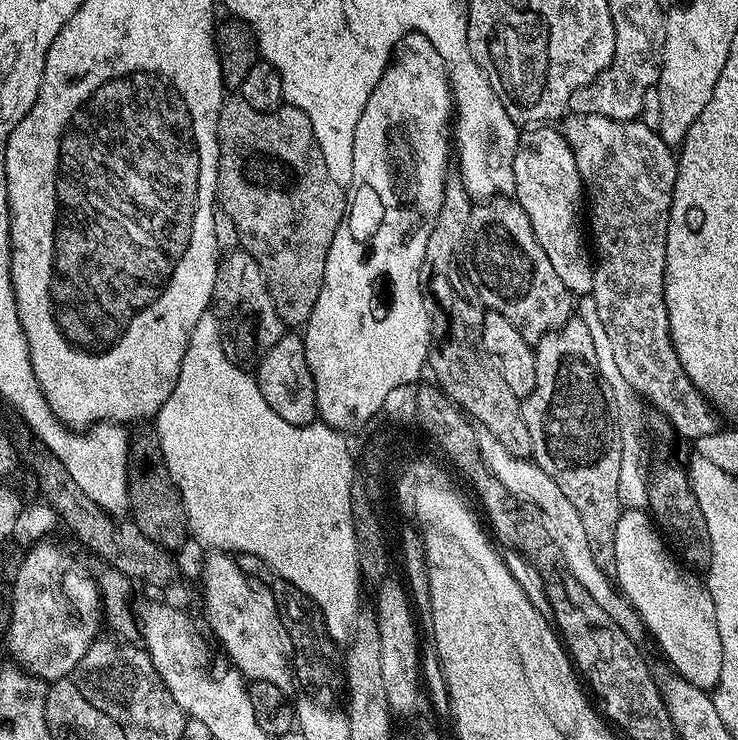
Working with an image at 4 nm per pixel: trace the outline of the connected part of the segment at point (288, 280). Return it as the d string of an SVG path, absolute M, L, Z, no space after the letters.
M228 98L220 108L216 137L216 199L219 211L230 214L238 230L239 247L248 252L260 267L260 275L268 282L268 293L280 321L285 326L303 326L310 314L314 314L314 302L318 302L318 294L322 290L330 242L334 242L334 234L344 220L345 189L340 188L338 182L334 182L332 172L326 170L326 158L322 158L316 131L302 110L281 106L273 112L263 112L254 110L254 106L245 100Z

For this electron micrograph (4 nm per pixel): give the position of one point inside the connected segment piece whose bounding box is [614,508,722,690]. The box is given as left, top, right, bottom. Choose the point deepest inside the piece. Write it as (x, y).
(676, 608)

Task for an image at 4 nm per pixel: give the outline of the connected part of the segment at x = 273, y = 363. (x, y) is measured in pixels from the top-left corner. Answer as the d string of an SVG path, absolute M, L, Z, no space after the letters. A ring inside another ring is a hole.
M286 334L278 338L278 342L274 342L274 346L270 346L270 350L266 350L266 354L255 365L254 375L258 390L262 390L262 398L266 398L266 406L270 406L278 418L299 428L317 419L314 378L306 362L304 341L299 335Z

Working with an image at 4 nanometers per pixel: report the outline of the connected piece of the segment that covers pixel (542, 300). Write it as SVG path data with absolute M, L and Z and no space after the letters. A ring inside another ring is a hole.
M493 198L479 206L473 207L472 217L468 223L468 243L466 245L466 271L472 285L478 290L480 301L485 309L502 314L514 322L514 327L526 342L535 346L548 332L555 332L565 322L573 319L573 293L558 278L546 250L538 246L534 238L534 226L530 224L526 210L512 198Z

